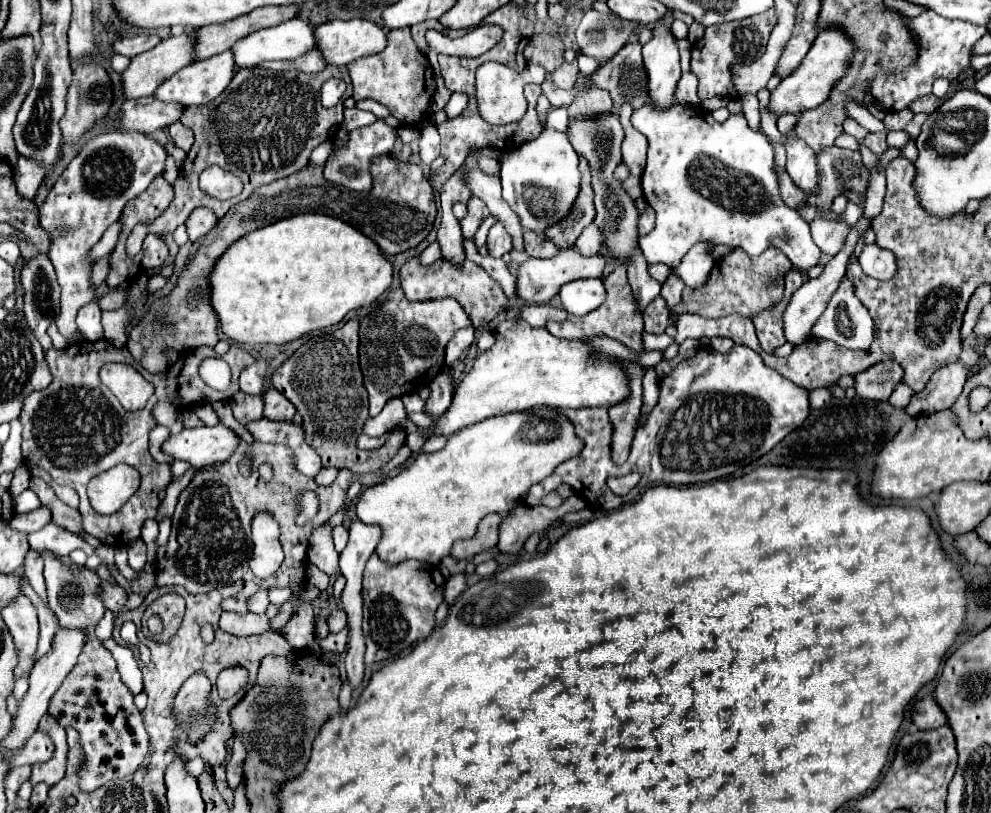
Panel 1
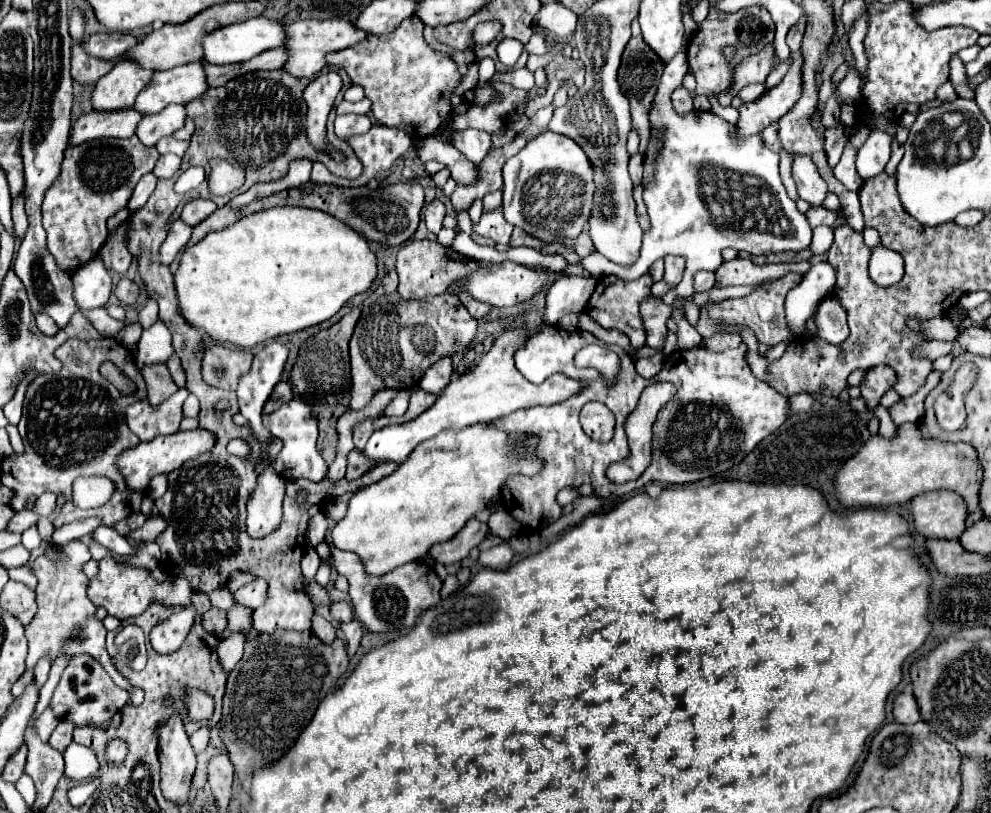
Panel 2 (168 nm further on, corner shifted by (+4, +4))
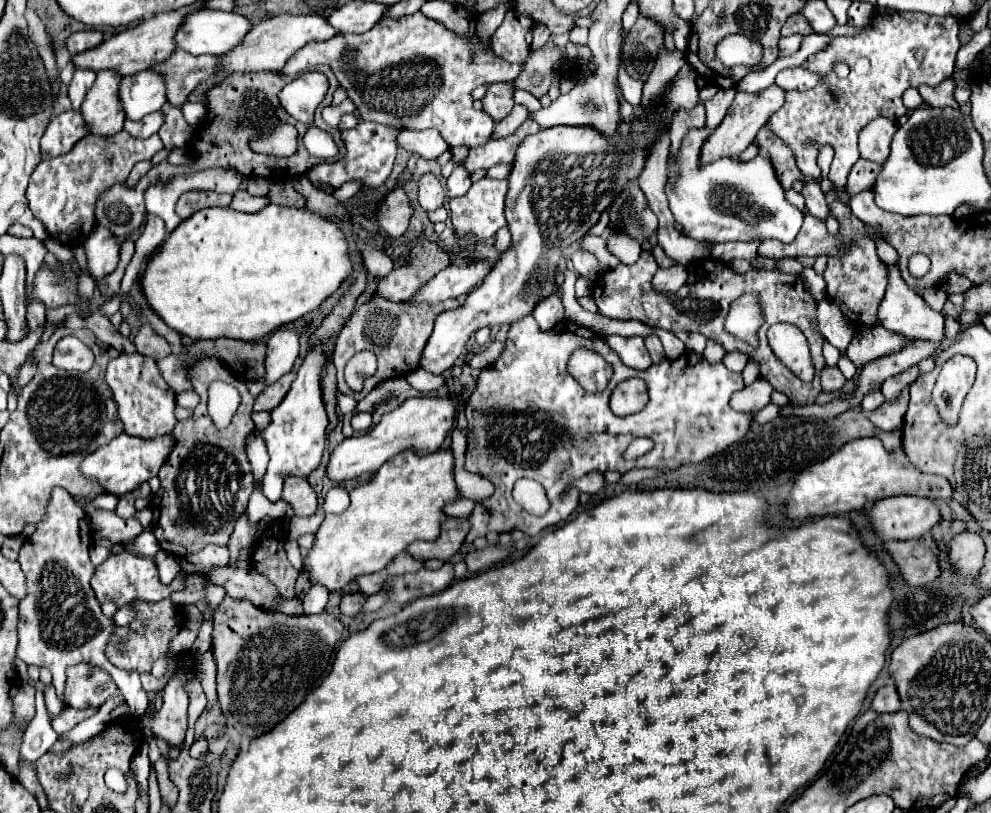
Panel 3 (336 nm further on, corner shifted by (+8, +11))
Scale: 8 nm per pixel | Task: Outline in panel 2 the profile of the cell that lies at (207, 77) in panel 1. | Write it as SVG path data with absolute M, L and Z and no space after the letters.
M202 60L156 72L150 84L138 94L134 108L142 114L156 114L168 104L188 104L208 90Z

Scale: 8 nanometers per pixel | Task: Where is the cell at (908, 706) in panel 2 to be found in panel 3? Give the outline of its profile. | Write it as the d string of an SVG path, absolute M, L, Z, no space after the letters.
M886 685L872 697L872 709L878 713L892 713L900 709L900 697L894 685Z

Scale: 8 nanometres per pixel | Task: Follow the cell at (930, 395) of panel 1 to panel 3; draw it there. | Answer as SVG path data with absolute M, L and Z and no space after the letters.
M904 389L902 395L894 401L894 403L882 403L872 415L870 421L876 429L880 431L894 431L898 427L902 427L904 421L904 413L908 407L908 391Z

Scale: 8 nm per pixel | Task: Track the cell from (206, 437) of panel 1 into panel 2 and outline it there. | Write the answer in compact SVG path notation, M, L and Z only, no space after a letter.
M196 428L196 430L188 430L188 432L178 430L174 434L168 434L168 436L158 436L152 442L140 442L136 448L128 448L126 452L122 452L118 456L116 464L126 478L126 484L132 490L146 490L152 476L168 474L168 472L180 468L180 464L184 464L184 462L188 462L204 452L210 452L214 448L214 444L216 444L216 434L208 432L204 428Z

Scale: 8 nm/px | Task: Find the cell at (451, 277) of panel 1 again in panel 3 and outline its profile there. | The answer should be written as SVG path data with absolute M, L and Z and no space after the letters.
M414 239L410 245L414 247L410 263L380 279L374 295L380 295L388 301L408 301L420 285L450 265L450 255L438 243L428 239Z

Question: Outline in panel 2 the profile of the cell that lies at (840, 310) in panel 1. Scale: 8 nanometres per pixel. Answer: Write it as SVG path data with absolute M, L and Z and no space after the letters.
M828 296L820 302L818 312L816 312L816 330L818 330L818 338L832 342L832 344L840 344L848 338L850 330L846 324L846 312L840 304L840 300L836 300L836 296Z

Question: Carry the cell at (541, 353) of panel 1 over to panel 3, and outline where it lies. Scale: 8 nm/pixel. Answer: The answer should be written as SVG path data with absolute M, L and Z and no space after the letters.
M412 397L406 399L398 409L392 413L386 413L376 427L372 427L366 433L352 435L344 439L330 455L330 461L326 465L326 475L330 481L344 483L358 479L362 475L376 473L388 459L392 459L398 453L414 451L416 455L428 455L440 449L446 435L454 427L454 413L458 407L458 399L442 399L442 397Z

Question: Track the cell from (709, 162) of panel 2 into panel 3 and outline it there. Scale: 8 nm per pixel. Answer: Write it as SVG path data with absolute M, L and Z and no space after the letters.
M708 127L692 129L678 153L680 177L676 185L666 185L668 203L676 223L684 227L688 237L698 241L778 239L782 243L792 243L802 227L804 213L784 199L784 189L776 181L768 157L758 155L748 163L726 157L710 165L700 165L700 147L710 133Z

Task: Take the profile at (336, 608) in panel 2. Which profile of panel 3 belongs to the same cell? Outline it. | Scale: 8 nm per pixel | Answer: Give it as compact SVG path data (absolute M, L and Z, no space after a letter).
M346 593L346 595L342 597L340 611L342 611L344 615L354 617L354 615L360 613L360 609L362 609L364 603L366 603L366 595L364 595L364 593Z

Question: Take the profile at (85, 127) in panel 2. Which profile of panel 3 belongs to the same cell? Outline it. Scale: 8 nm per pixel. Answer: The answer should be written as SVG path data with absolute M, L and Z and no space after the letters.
M64 111L60 115L54 115L40 141L42 159L52 159L68 153L74 143L80 141L86 133L88 127L82 119L82 113Z

